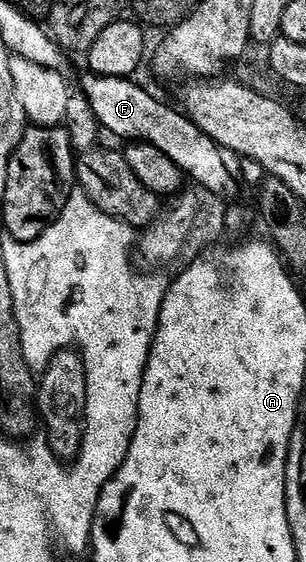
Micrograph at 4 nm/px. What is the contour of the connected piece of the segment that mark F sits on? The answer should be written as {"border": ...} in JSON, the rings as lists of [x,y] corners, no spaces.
{"border":[[[91,73],[85,74],[82,90],[90,101],[90,109],[98,117],[101,128],[123,141],[149,143],[154,149],[162,149],[174,165],[178,165],[189,180],[197,183],[197,188],[205,187],[212,195],[221,195],[225,201],[231,200],[238,187],[238,179],[228,168],[225,152],[209,135],[202,133],[198,125],[190,121],[183,110],[167,107],[160,99],[155,99],[150,92],[131,78],[102,77]]]}

